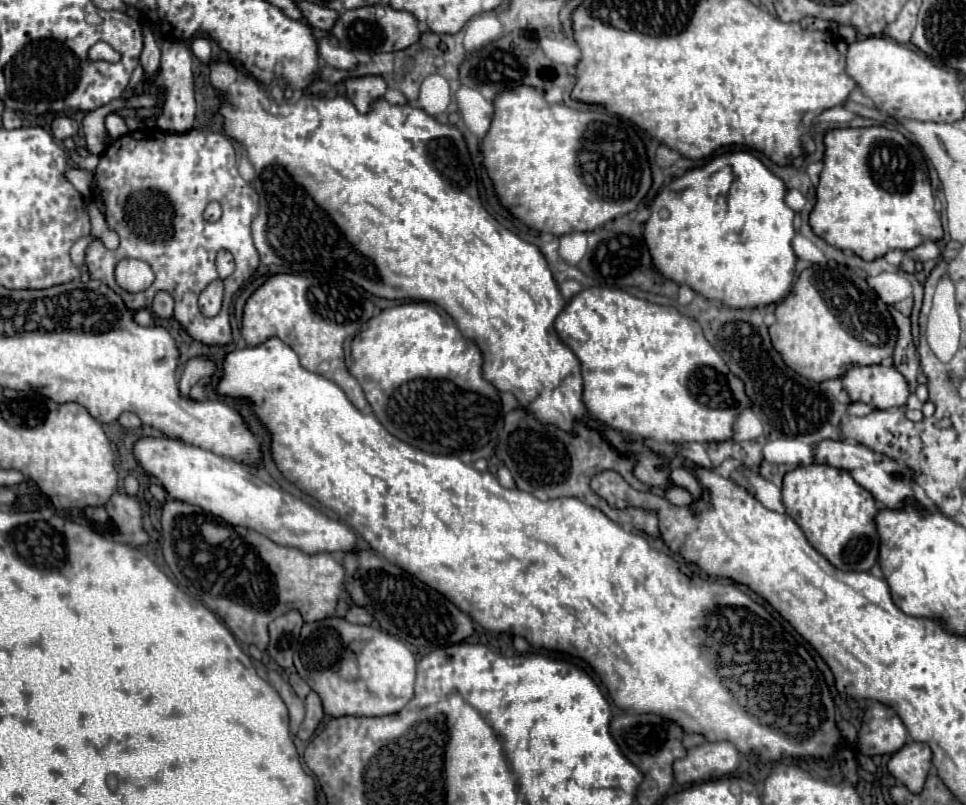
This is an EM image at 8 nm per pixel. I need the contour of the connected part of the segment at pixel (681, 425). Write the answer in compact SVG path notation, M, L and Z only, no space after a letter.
M590 286L580 290L576 296L570 298L570 302L564 306L562 314L558 314L556 322L554 322L554 330L558 334L558 338L562 338L562 342L566 342L566 346L570 346L570 350L574 350L576 358L580 360L580 370L582 370L582 380L584 380L584 390L582 390L582 402L586 406L586 414L596 420L598 424L618 430L624 436L630 438L652 438L656 442L670 442L670 444L678 444L678 442L720 442L720 440L728 440L732 438L732 424L734 418L750 408L750 398L744 392L744 384L726 368L724 360L718 356L718 352L706 342L702 328L698 322L682 316L674 306L658 306L640 298L630 296L624 290L612 290L612 288L598 288L598 286Z

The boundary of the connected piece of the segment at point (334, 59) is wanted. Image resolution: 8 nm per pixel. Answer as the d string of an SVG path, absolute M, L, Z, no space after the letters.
M324 36L322 40L318 40L318 54L320 54L322 62L332 68L352 70L358 64L356 56L350 50L342 48L334 36Z

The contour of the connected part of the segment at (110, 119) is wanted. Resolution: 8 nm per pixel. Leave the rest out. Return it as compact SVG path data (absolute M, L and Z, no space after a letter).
M110 113L105 119L105 127L108 135L113 139L120 138L129 132L124 118L117 113Z

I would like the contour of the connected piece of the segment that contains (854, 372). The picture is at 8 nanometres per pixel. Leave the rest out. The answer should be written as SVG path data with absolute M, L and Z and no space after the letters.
M854 366L840 378L842 388L852 402L888 410L908 402L908 384L892 366Z

